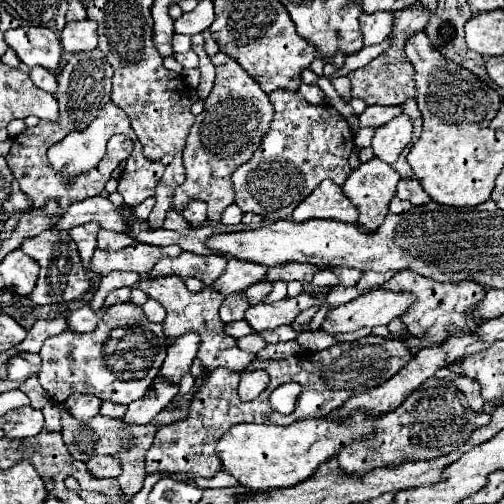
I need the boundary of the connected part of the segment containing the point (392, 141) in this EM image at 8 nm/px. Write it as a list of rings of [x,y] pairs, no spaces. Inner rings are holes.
[[[405,114],[379,126],[375,130],[373,144],[371,144],[375,156],[387,164],[393,164],[403,152],[403,148],[411,142],[411,132],[413,132],[413,124]]]

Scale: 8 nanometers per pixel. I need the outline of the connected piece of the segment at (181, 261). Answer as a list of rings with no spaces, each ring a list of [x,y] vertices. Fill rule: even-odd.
[[[181,252],[177,258],[163,258],[149,274],[165,276],[165,274],[179,274],[181,278],[199,278],[205,286],[213,284],[225,270],[227,258],[211,254],[199,256],[193,252]]]

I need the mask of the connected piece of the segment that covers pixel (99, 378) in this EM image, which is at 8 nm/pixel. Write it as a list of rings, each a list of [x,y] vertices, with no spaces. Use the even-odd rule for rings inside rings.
[[[125,302],[125,304],[115,304],[107,308],[107,316],[99,320],[93,332],[77,334],[77,332],[65,330],[59,336],[47,338],[39,356],[43,360],[41,372],[39,372],[39,384],[55,402],[59,404],[65,402],[73,392],[89,392],[101,400],[131,404],[133,400],[141,398],[149,390],[151,382],[155,380],[167,356],[167,338],[161,324],[149,322],[145,312],[139,306],[135,306],[133,302]]]

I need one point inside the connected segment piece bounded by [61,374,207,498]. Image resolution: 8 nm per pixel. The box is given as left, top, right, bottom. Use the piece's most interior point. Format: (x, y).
(111, 436)

